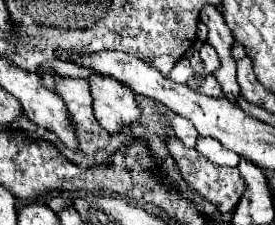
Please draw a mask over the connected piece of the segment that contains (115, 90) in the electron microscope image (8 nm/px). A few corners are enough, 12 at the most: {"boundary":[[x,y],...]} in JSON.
{"boundary":[[113,77],[87,81],[93,113],[109,133],[139,119],[131,89]]}

